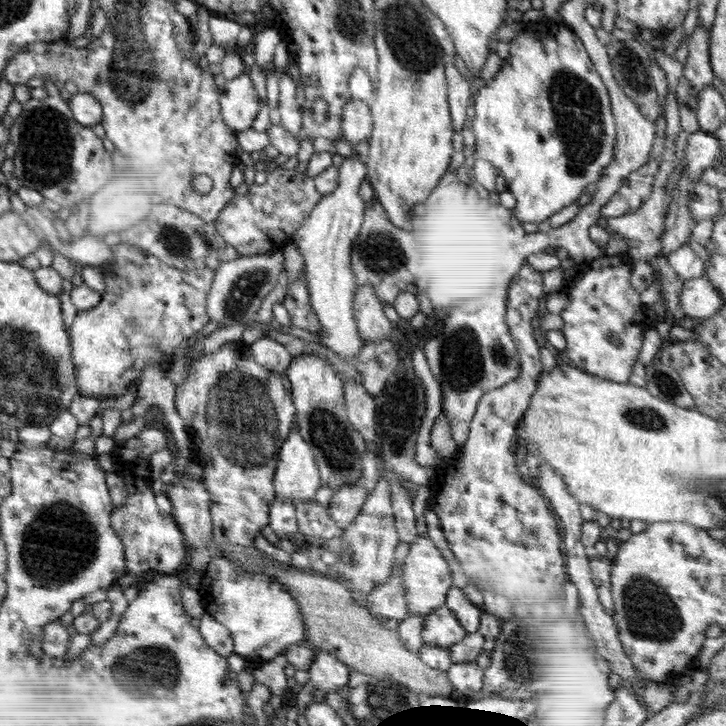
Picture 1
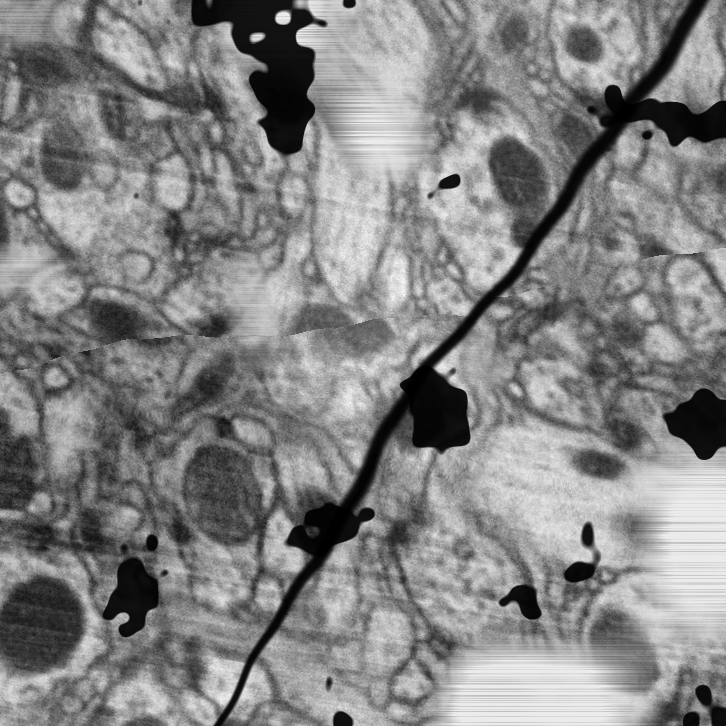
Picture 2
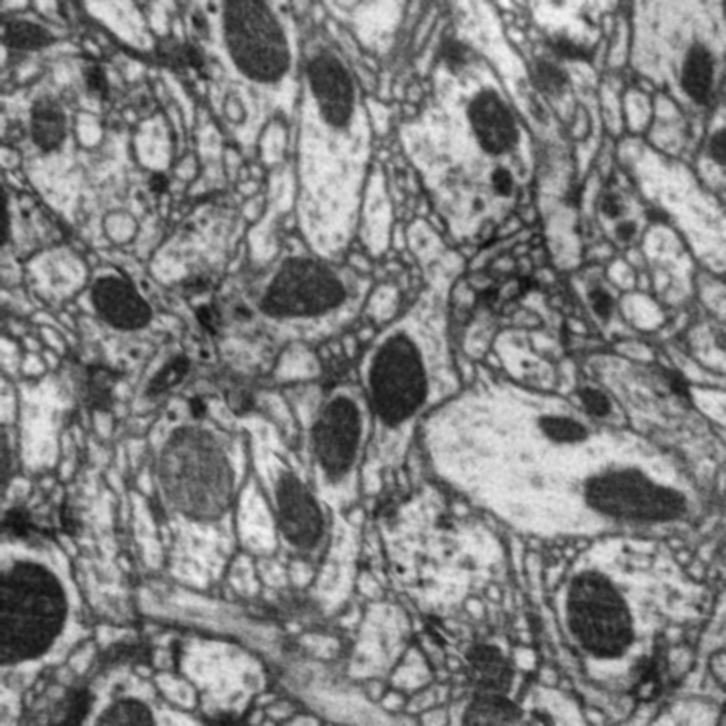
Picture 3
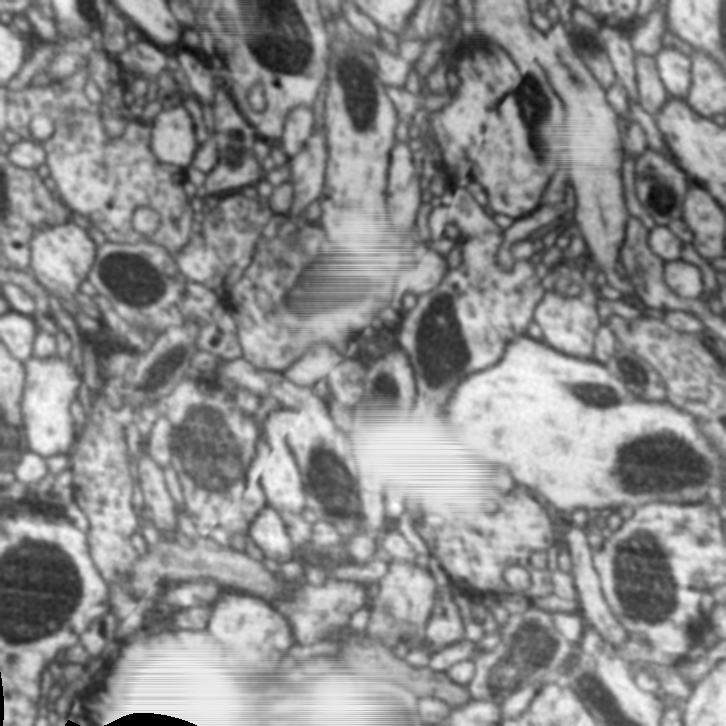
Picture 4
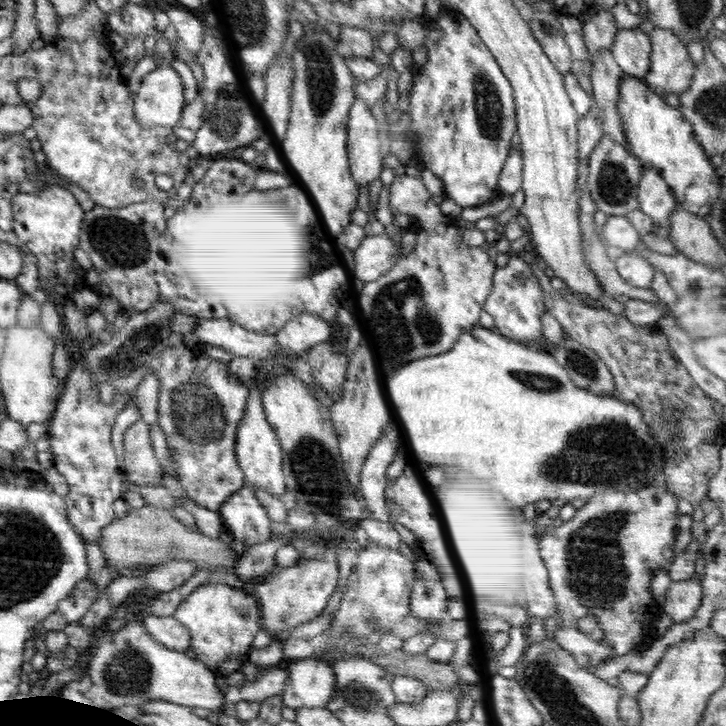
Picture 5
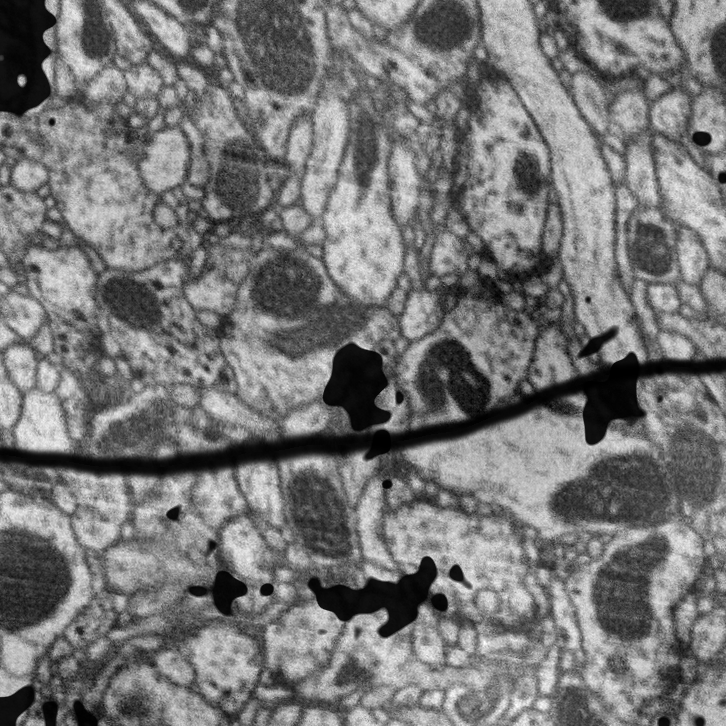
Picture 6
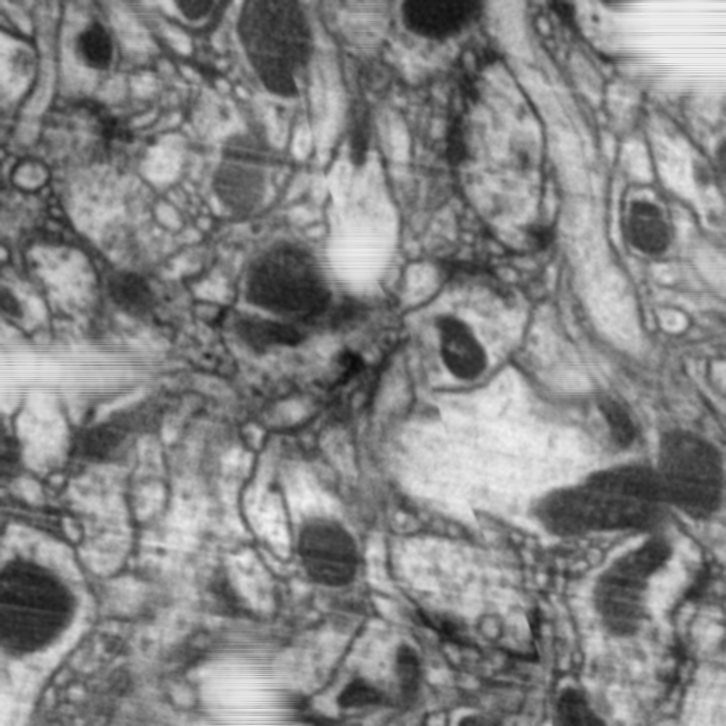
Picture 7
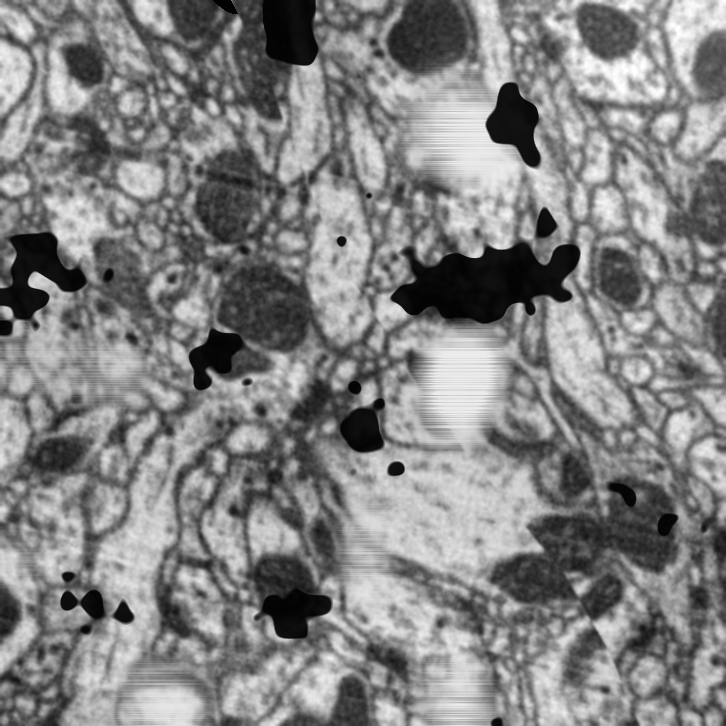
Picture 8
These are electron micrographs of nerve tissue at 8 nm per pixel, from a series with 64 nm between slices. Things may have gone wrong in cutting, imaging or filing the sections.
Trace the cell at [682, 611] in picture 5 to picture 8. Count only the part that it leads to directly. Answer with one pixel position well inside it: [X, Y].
[648, 676]

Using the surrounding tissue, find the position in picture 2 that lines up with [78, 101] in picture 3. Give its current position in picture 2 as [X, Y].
[93, 140]

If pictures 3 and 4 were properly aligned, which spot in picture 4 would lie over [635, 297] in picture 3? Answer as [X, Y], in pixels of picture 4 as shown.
[676, 265]

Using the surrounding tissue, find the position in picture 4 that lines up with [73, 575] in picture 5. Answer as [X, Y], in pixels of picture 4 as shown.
[92, 609]

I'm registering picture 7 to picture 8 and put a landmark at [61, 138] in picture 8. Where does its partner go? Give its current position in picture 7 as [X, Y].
[73, 127]

